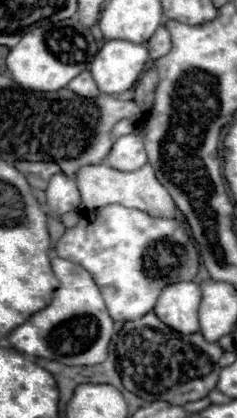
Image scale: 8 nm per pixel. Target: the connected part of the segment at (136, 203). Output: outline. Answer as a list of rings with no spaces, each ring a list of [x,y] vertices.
[[[106,164],[84,166],[78,172],[76,184],[78,184],[78,190],[82,194],[82,206],[86,210],[96,210],[96,208],[102,208],[102,206],[108,206],[108,204],[122,204],[122,206],[128,206],[128,208],[142,210],[142,212],[146,212],[150,216],[156,216],[156,218],[176,218],[176,214],[178,214],[172,196],[156,180],[154,170],[152,170],[150,164],[142,166],[136,172],[118,172],[118,170],[112,170]]]

